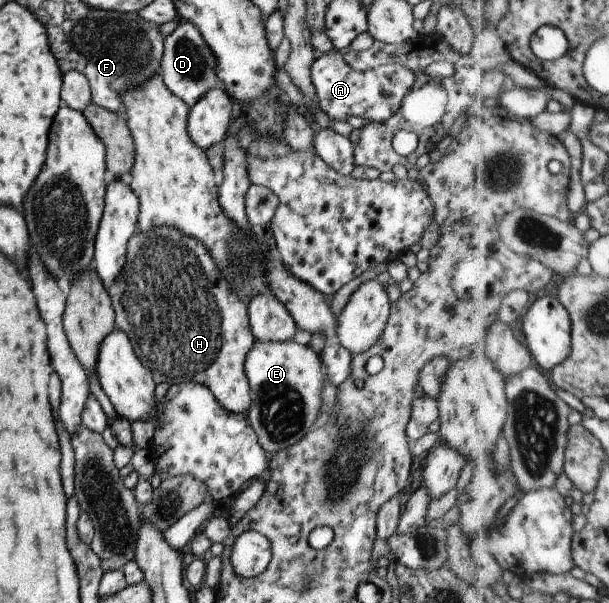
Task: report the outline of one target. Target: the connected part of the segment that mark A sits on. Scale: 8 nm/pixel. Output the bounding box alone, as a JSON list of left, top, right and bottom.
[311,49,415,123]

